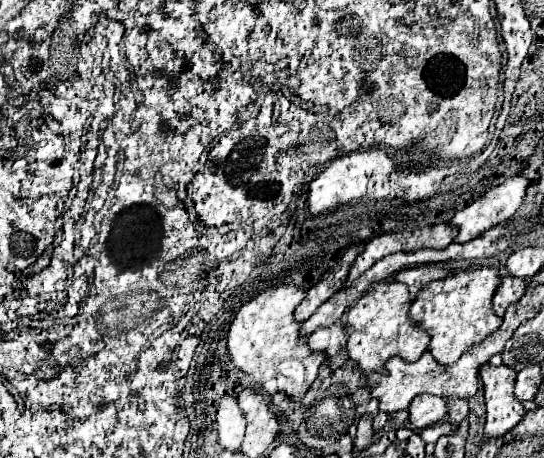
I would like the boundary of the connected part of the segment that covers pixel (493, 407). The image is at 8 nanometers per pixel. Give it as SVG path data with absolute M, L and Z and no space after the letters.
M484 364L480 368L480 378L484 384L484 398L486 398L484 438L504 436L526 414L526 410L514 396L514 376L516 372L508 366Z

